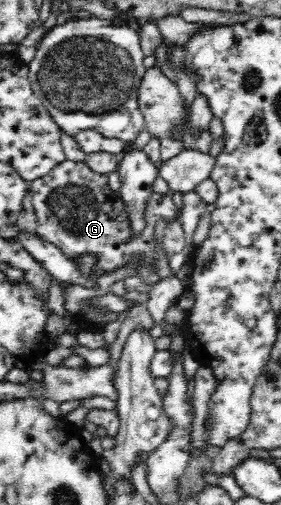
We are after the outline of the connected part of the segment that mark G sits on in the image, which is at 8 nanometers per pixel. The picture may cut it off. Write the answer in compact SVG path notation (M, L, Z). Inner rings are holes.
M65 160L54 167L47 175L33 180L29 183L31 191L32 205L36 213L38 226L36 233L45 241L53 243L59 247L65 255L71 259L84 258L85 256L95 256L95 263L91 267L93 276L99 277L104 273L111 273L127 263L139 263L137 271L139 277L150 286L159 283L159 273L157 269L151 267L151 261L155 257L154 227L165 219L168 223L179 220L179 208L171 197L155 192L146 207L146 228L137 236L133 237L133 232L129 228L129 220L125 218L125 204L121 201L119 192L114 192L107 184L108 176L97 174L85 162L74 162Z

